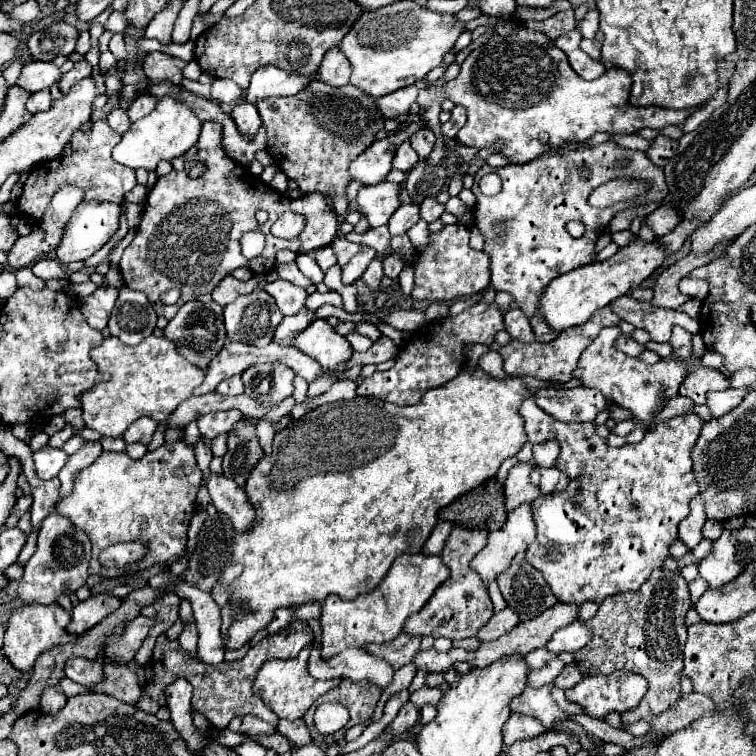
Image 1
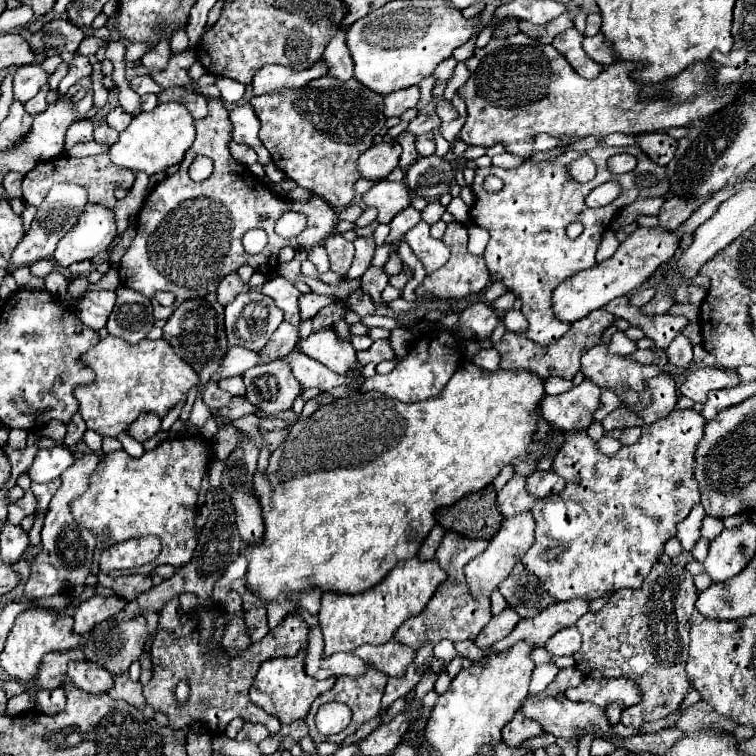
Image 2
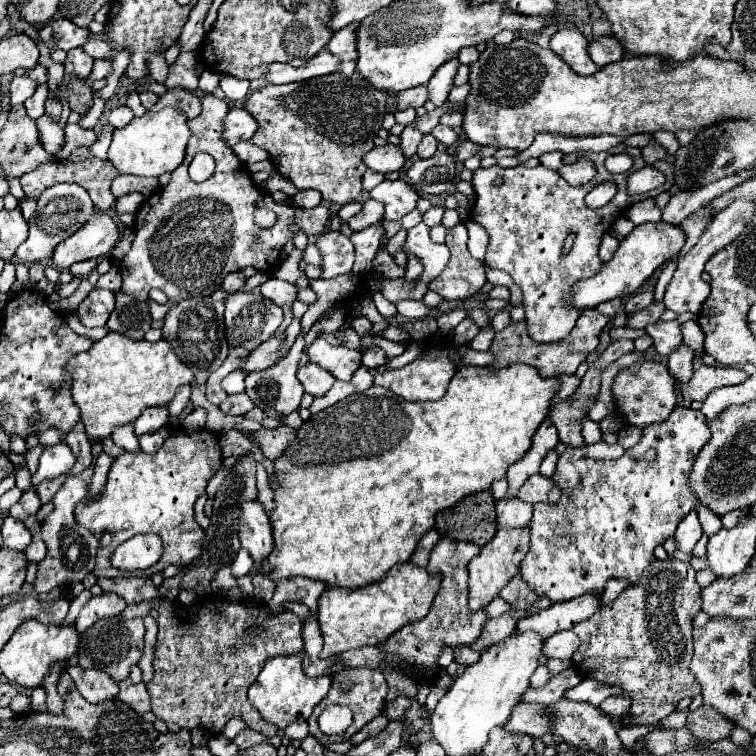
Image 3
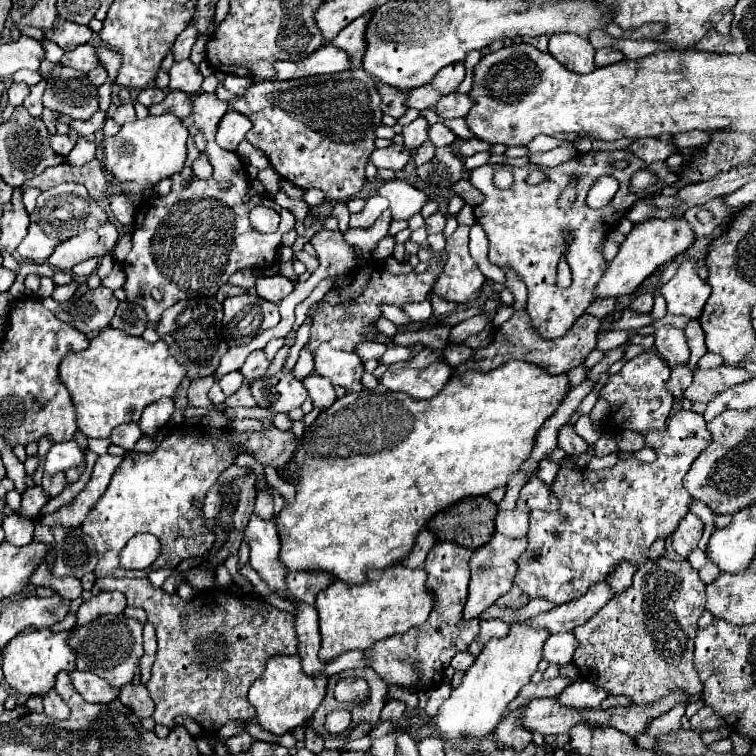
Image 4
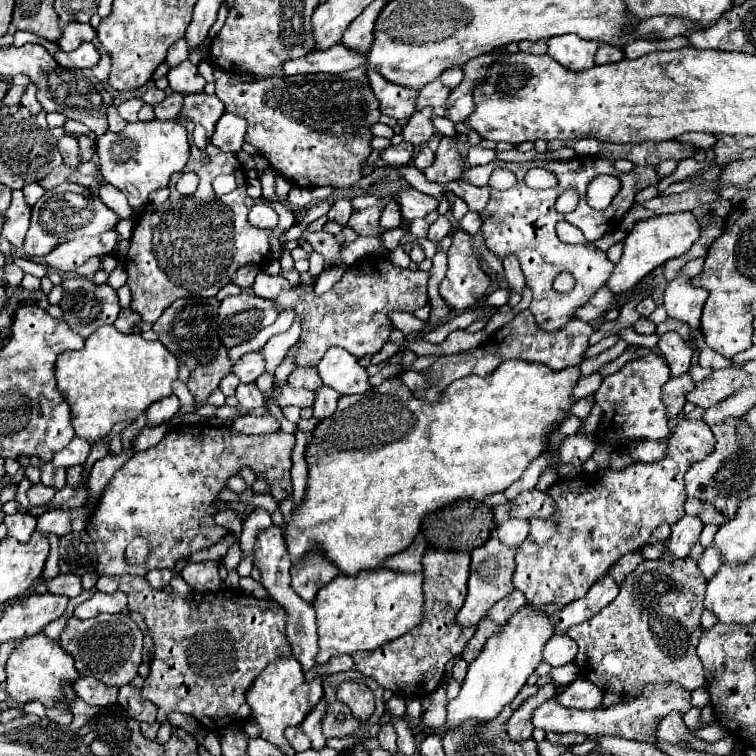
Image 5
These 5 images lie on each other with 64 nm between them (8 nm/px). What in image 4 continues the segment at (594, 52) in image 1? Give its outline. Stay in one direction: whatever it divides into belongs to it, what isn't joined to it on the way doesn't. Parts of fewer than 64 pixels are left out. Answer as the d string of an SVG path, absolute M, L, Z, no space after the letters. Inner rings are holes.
M598 48L596 50L596 66L608 66L624 60L624 54L616 48Z

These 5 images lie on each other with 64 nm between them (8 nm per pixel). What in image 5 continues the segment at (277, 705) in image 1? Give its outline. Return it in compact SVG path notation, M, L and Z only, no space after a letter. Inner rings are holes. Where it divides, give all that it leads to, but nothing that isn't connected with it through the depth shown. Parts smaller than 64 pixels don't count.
M290 656L290 658L276 658L264 668L264 672L250 686L246 702L252 708L252 716L260 728L262 738L266 738L272 744L278 744L280 748L286 748L288 740L284 738L284 730L288 726L300 726L306 714L310 714L310 710L322 700L322 696L324 696L322 678L306 682L300 662L294 656Z

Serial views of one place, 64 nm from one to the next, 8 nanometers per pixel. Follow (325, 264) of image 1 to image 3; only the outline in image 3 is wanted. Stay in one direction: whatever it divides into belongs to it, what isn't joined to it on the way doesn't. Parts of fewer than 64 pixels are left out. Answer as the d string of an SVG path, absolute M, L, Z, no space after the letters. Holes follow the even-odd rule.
M308 244L304 250L304 262L306 264L314 264L314 266L322 266L322 256L320 250L314 244Z

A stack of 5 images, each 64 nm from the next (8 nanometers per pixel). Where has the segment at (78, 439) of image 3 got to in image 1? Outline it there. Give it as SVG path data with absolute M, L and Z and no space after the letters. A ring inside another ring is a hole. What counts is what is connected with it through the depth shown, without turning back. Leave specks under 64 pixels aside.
M70 408L70 410L66 410L62 416L64 416L64 420L70 422L76 430L82 430L82 428L84 428L84 422L82 422L82 410L80 410L80 408Z

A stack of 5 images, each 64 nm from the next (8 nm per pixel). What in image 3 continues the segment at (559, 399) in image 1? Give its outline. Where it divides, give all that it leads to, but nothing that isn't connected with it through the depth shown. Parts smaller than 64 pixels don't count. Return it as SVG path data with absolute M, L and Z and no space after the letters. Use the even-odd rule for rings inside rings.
M588 370L580 386L570 394L568 400L552 402L548 418L558 428L560 440L572 446L580 446L582 438L582 420L588 416L588 410L594 406L600 390L600 372Z

